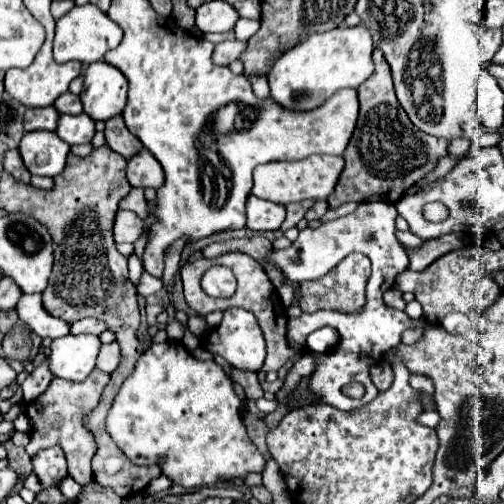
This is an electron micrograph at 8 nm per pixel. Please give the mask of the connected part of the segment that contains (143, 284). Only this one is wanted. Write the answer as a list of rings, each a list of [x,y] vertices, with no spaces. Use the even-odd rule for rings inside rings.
[[[146,271],[142,273],[142,277],[140,277],[138,285],[136,285],[136,291],[138,291],[138,295],[142,295],[142,297],[148,297],[148,295],[160,291],[160,289],[162,289],[162,279],[156,279],[156,277],[152,277],[152,275],[146,273]]]

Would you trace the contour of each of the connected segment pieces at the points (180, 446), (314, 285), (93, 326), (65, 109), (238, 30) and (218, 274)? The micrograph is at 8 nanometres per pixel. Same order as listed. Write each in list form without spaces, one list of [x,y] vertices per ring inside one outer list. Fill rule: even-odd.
[[[166,341],[152,345],[136,361],[132,375],[122,383],[114,399],[106,419],[106,431],[134,465],[154,465],[158,455],[164,455],[164,473],[172,475],[176,485],[198,489],[218,483],[220,477],[246,477],[250,471],[262,473],[266,459],[250,441],[242,423],[240,407],[242,403],[234,391],[232,379],[216,361],[200,361],[192,357],[180,341]]]
[[[352,253],[346,259],[342,259],[328,275],[300,283],[298,305],[302,307],[304,313],[316,313],[320,309],[356,313],[360,311],[360,307],[364,307],[364,299],[366,299],[364,287],[366,287],[368,277],[370,277],[370,261],[360,253]]]
[[[86,317],[80,321],[70,323],[70,333],[72,335],[80,335],[80,333],[90,333],[90,335],[100,335],[102,331],[106,331],[106,325],[96,319],[96,317]]]
[[[64,93],[64,95],[60,95],[60,99],[56,99],[54,107],[56,107],[60,113],[68,113],[68,115],[80,115],[80,113],[82,113],[80,97],[74,95],[74,93]]]
[[[240,19],[236,25],[234,25],[234,33],[236,33],[236,39],[238,41],[248,41],[254,33],[256,33],[256,29],[260,27],[260,23],[258,21],[250,21],[250,19]]]
[[[210,267],[202,277],[202,289],[210,297],[232,297],[236,293],[232,271],[228,267]]]

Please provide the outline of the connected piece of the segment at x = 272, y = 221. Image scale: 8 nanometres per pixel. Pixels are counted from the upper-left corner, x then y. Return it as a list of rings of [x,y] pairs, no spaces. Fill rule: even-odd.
[[[250,195],[246,201],[246,217],[246,227],[252,231],[276,231],[286,219],[286,209],[284,205]]]

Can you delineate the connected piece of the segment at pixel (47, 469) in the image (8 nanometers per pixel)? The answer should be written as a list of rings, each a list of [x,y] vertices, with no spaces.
[[[52,447],[36,453],[32,457],[32,465],[42,487],[58,485],[58,481],[66,477],[66,459],[60,447]]]

